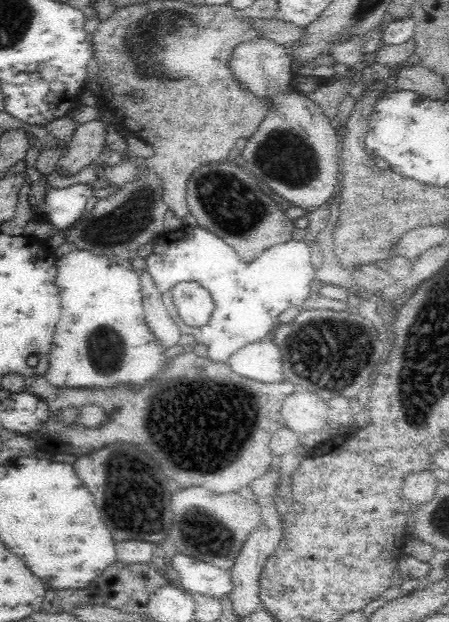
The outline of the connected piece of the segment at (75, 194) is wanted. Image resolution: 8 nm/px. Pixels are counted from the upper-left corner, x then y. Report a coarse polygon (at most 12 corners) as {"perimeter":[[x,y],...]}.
{"perimeter":[[86,184],[50,188],[42,216],[59,230],[70,228],[96,196]]}

